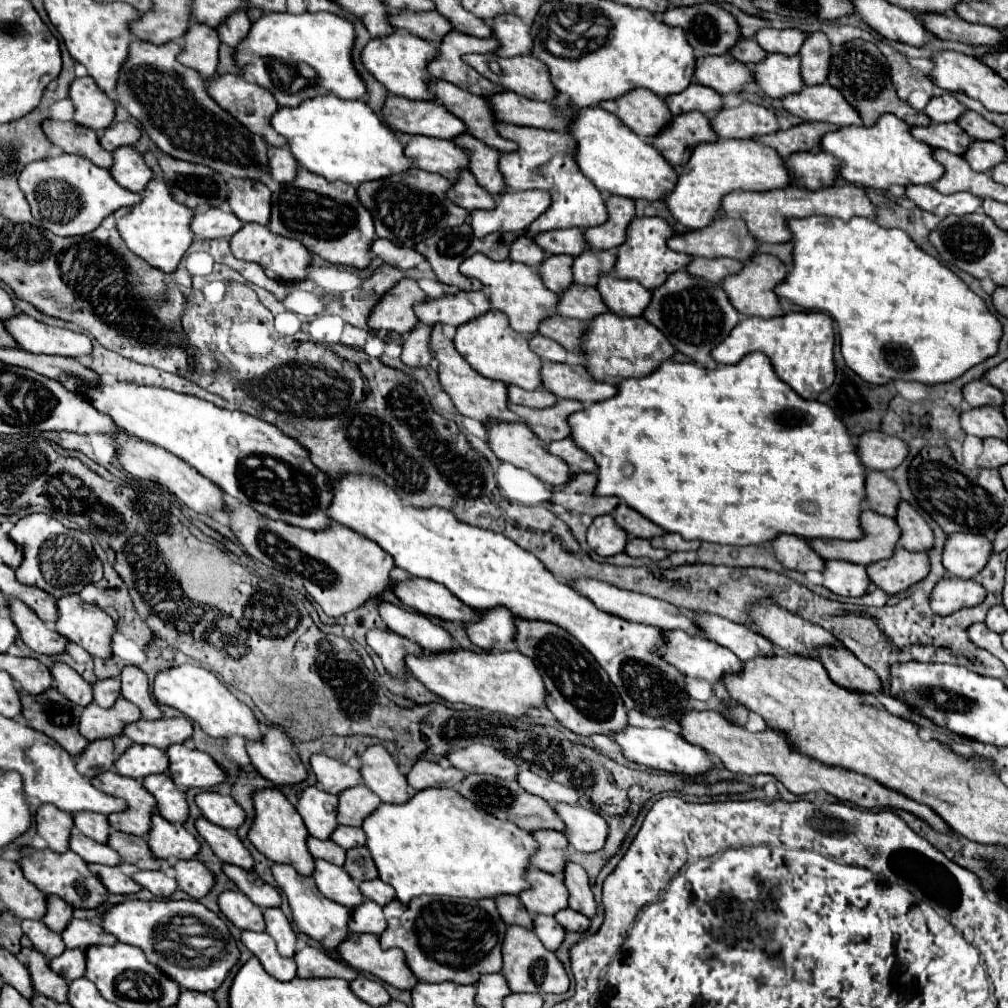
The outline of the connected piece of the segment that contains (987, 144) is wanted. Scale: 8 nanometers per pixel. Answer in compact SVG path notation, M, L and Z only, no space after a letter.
M973 139L971 147L967 147L963 157L967 159L967 163L971 165L973 171L987 173L991 167L1005 161L1005 149L999 141L977 141L977 139Z

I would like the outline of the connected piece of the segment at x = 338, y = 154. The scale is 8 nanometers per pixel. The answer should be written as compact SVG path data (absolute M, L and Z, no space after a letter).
M321 95L321 97L315 97L315 99L305 99L305 103L303 103L303 105L297 105L297 107L279 107L279 109L275 111L275 115L271 117L271 127L273 127L279 135L283 135L283 137L287 139L287 147L289 147L289 151L295 155L295 159L297 159L297 163L299 163L301 167L305 167L307 171L311 171L311 173L315 173L315 175L323 175L323 177L329 179L329 181L343 181L343 183L351 183L351 185L361 185L361 183L365 183L365 181L383 179L383 177L387 177L387 175L401 173L401 171L405 171L405 169L411 167L411 159L407 159L407 157L403 155L403 145L401 145L401 141L399 141L399 139L393 135L393 131L379 119L379 115L373 113L373 111L367 107L367 103L363 103L363 101L345 101L345 99L339 99L339 97L335 97L335 95Z

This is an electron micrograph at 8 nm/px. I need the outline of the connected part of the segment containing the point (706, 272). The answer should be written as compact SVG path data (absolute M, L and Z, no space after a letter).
M693 257L689 265L685 267L691 275L703 277L711 283L721 283L725 275L737 273L743 267L741 261L737 259L727 259L727 257L715 257L715 259L703 259L703 257Z

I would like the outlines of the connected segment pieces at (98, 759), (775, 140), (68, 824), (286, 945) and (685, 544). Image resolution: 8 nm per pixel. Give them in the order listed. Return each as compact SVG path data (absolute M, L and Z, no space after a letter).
M95 739L89 741L89 747L85 747L83 753L75 757L75 767L85 777L95 777L103 771L109 771L113 767L113 741L111 739Z
M809 121L809 123L793 125L787 131L777 131L775 135L763 135L757 141L761 141L763 145L773 147L779 153L779 157L787 159L795 151L813 151L813 149L817 149L821 137L827 131L833 131L833 129L837 129L837 127L831 125L831 123L813 123L813 121Z
M41 805L35 813L37 833L47 841L49 849L63 853L69 849L67 839L71 835L73 817L65 811L59 811L55 805Z
M269 907L263 911L265 915L265 933L269 933L275 943L277 949L283 957L293 957L295 955L295 933L291 929L289 919L281 913L279 907Z
M665 533L661 537L655 537L651 539L651 545L667 549L667 551L697 551L699 549L699 541L685 541L677 533Z

